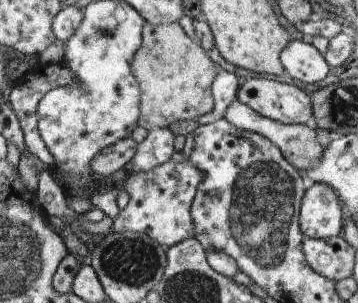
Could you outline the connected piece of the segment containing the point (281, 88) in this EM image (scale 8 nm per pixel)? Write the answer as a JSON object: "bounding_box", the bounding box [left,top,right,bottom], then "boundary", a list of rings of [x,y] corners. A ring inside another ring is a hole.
{"bounding_box":[237,77,313,124],"boundary":[[[252,77],[239,87],[237,99],[264,117],[284,124],[313,122],[311,95],[295,85]]]}

